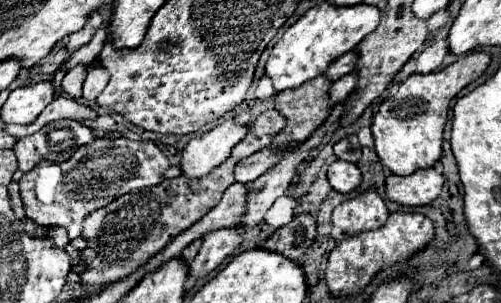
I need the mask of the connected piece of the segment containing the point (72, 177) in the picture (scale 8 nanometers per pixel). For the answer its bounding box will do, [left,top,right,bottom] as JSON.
[19,137,169,239]

